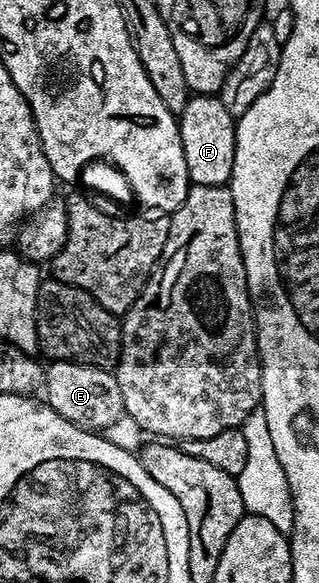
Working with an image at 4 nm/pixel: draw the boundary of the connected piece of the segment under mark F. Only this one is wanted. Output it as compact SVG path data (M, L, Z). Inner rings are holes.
M216 95L189 96L186 107L178 114L182 151L186 155L186 171L192 185L228 185L234 171L237 118L226 111Z

